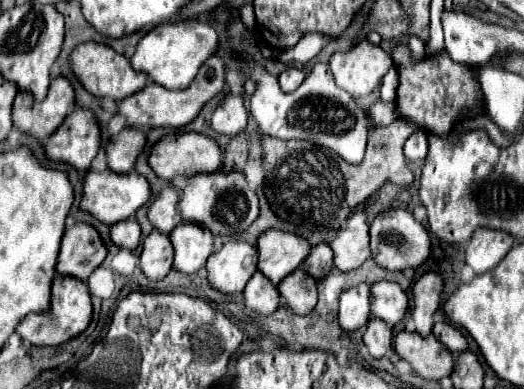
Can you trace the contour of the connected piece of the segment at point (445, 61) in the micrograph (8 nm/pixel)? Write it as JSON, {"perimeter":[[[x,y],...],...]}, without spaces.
{"perimeter":[[[397,45],[391,49],[391,57],[395,61],[395,69],[399,73],[399,87],[397,87],[397,113],[415,123],[419,129],[431,135],[447,135],[449,129],[461,123],[467,113],[485,113],[483,107],[483,93],[479,91],[479,81],[475,79],[475,67],[455,63],[445,51],[423,57],[415,61],[411,57],[411,49],[407,45]]]}

